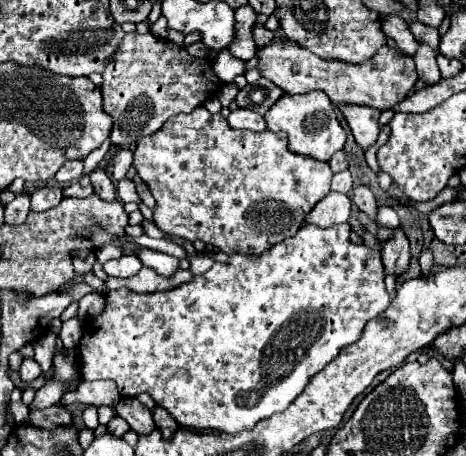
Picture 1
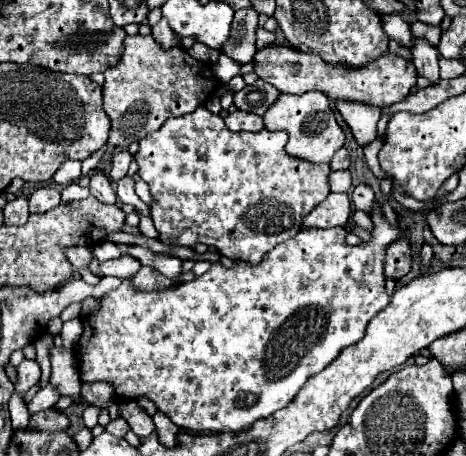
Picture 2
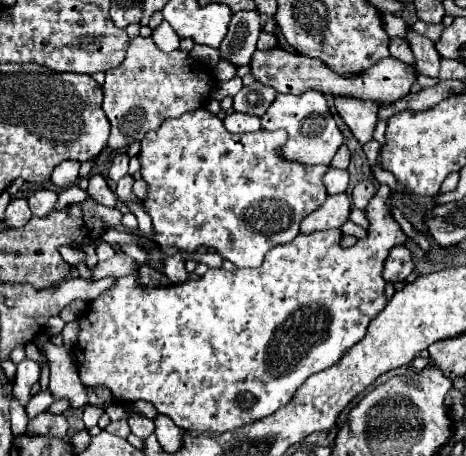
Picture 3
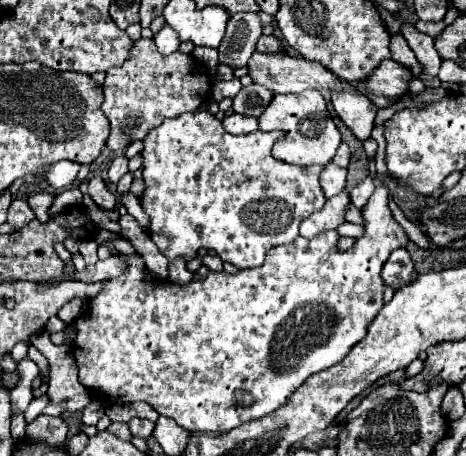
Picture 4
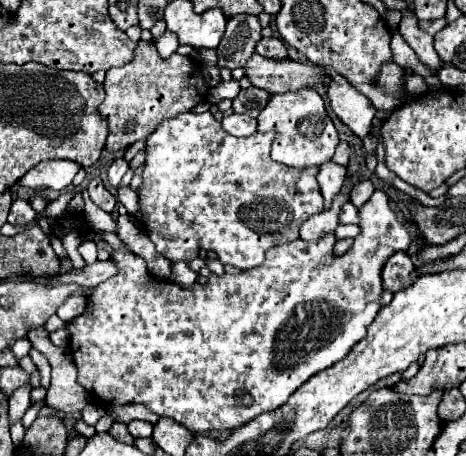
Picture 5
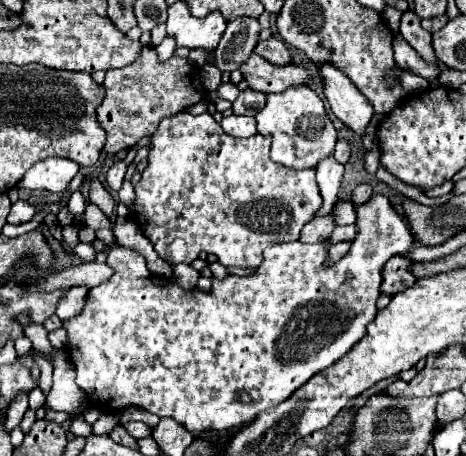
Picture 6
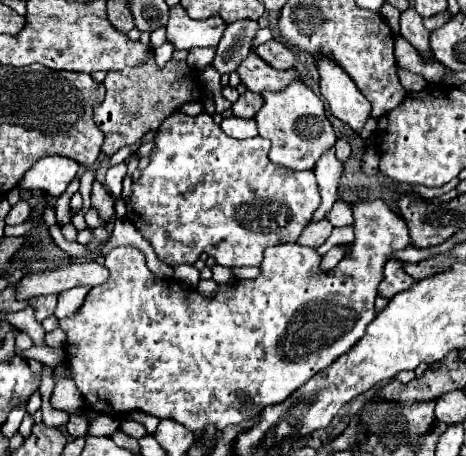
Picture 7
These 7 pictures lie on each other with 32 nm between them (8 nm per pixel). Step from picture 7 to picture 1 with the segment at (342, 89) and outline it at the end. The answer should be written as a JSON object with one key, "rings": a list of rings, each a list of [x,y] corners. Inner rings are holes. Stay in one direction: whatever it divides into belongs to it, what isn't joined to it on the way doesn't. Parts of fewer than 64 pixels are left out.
{"rings":[[[340,106],[340,110],[356,138],[356,144],[362,150],[368,150],[370,146],[374,146],[380,134],[380,124],[378,124],[380,110],[364,108],[364,106]]]}

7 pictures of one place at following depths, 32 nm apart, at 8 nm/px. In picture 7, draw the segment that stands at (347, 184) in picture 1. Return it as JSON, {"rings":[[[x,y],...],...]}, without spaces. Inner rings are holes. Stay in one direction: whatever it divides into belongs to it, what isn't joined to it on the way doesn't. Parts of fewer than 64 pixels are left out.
{"rings":[[[334,150],[326,152],[314,168],[318,186],[320,186],[320,196],[322,196],[322,204],[320,208],[314,212],[312,220],[321,220],[332,210],[334,202],[338,200],[338,184],[340,184],[340,176],[342,176],[342,162],[336,160]]]}

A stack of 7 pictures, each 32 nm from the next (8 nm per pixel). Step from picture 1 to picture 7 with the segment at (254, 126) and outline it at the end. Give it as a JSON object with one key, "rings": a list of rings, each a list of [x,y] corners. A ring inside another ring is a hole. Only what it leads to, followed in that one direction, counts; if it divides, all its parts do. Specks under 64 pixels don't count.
{"rings":[[[230,116],[222,120],[222,130],[232,136],[232,138],[250,138],[256,136],[256,122],[254,118],[238,118],[238,116]]]}

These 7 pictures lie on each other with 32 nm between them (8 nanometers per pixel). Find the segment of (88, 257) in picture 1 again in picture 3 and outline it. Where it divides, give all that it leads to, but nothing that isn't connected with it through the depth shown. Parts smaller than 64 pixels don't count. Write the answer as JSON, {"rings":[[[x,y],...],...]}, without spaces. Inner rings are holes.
{"rings":[[[60,246],[58,248],[60,250],[60,254],[62,254],[62,258],[72,266],[72,268],[78,268],[78,264],[80,262],[86,262],[86,252],[82,250],[82,248],[70,248],[70,246]]]}

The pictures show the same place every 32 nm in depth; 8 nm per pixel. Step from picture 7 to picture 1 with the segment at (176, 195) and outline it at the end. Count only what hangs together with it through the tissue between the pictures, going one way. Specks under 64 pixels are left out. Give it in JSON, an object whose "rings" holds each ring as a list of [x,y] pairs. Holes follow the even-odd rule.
{"rings":[[[204,106],[194,108],[190,114],[172,116],[172,120],[164,122],[160,132],[138,140],[134,166],[138,176],[150,184],[150,192],[156,200],[154,222],[160,230],[188,242],[202,240],[224,254],[234,250],[260,254],[298,232],[314,204],[330,192],[332,170],[328,162],[292,152],[282,132],[234,130],[226,122],[222,114],[210,114]]]}

